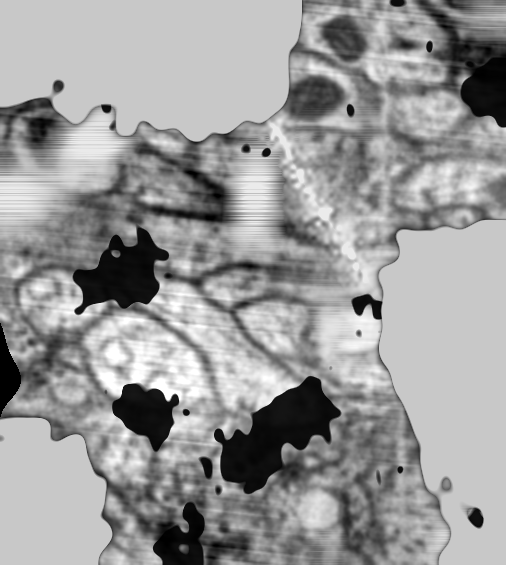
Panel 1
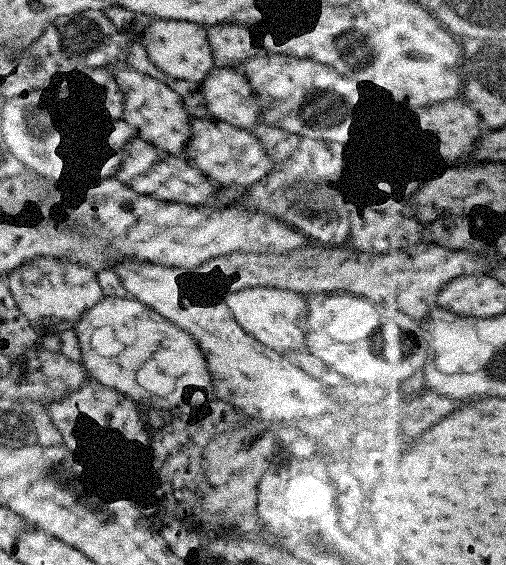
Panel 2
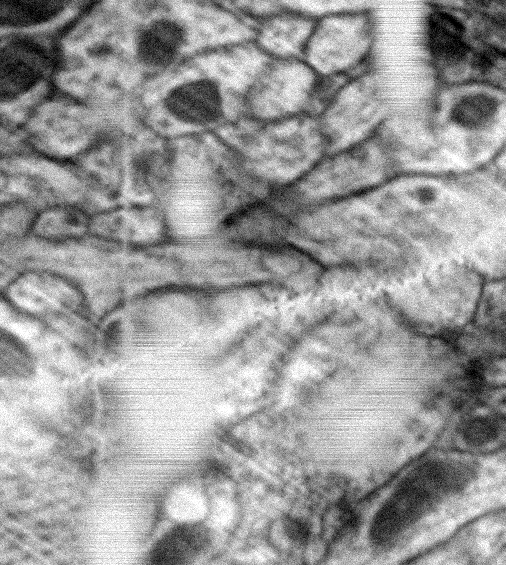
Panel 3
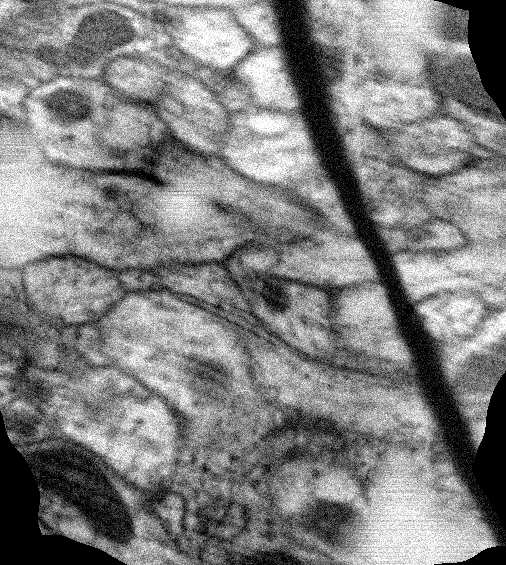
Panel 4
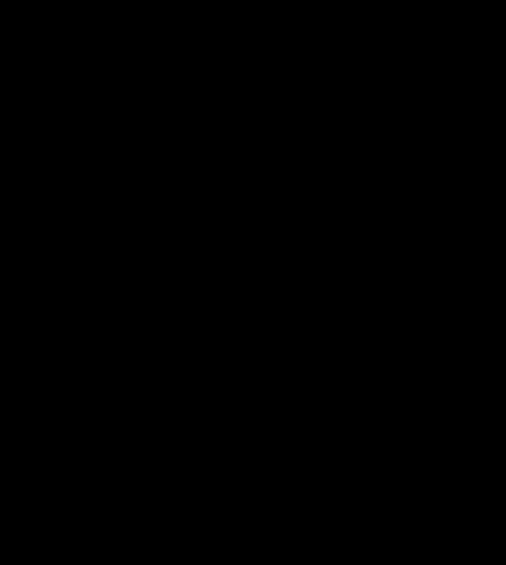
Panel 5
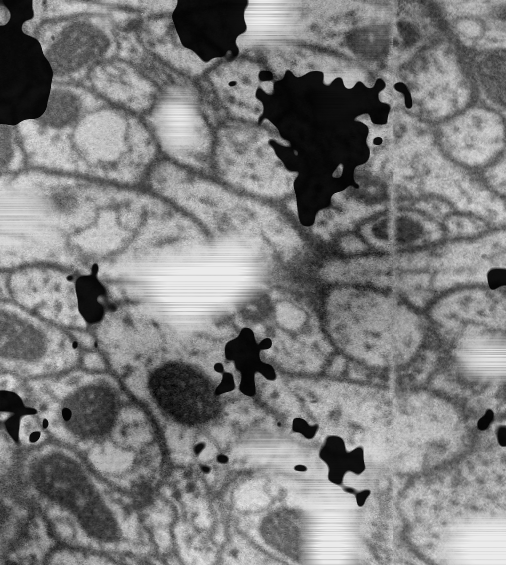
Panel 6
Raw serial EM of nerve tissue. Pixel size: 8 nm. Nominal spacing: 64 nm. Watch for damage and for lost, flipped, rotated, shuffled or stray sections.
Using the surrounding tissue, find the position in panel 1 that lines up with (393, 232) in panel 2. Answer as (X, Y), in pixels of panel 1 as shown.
(384, 220)

